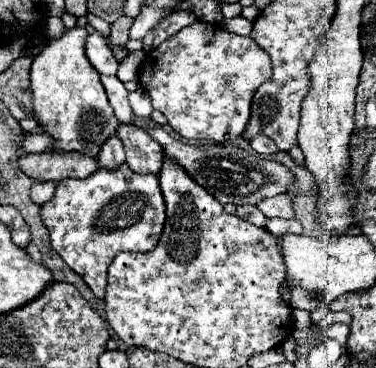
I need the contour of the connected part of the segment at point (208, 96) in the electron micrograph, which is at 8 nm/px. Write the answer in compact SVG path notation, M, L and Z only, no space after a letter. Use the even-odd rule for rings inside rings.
M202 20L164 40L156 50L149 52L147 59L139 78L141 87L150 94L154 108L166 116L172 130L188 140L194 138L222 144L242 136L250 120L252 96L258 86L272 76L270 56L262 52L262 48L252 38L232 34L220 24L208 24Z

